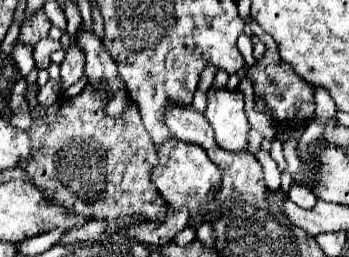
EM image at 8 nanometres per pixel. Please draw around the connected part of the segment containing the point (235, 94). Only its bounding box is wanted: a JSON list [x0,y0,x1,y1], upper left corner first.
[206,88,250,152]

